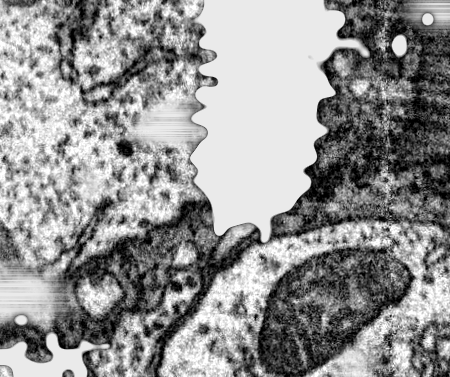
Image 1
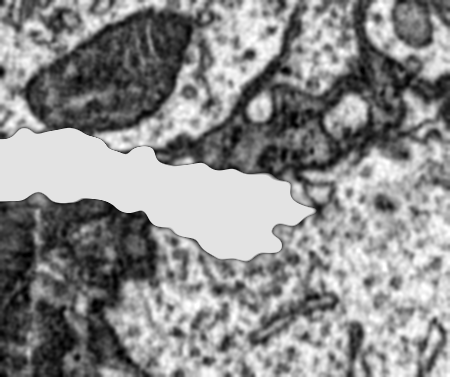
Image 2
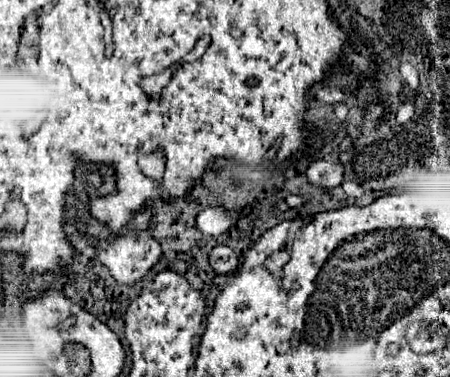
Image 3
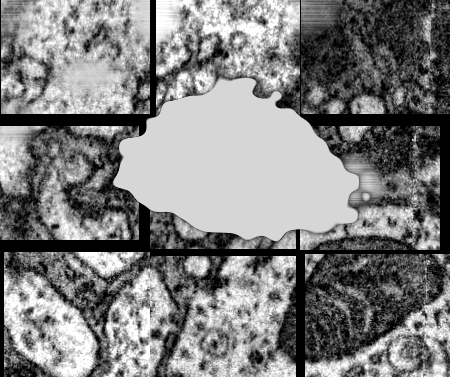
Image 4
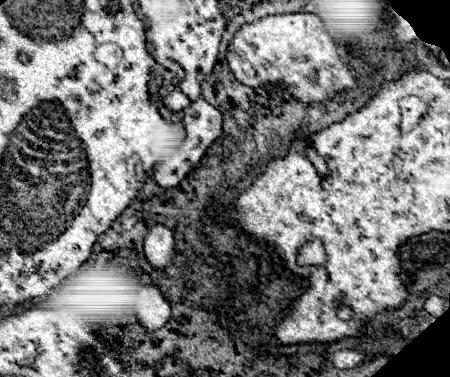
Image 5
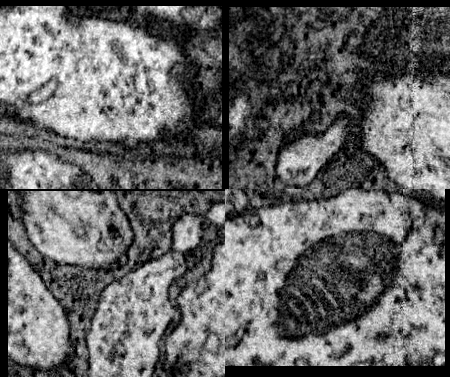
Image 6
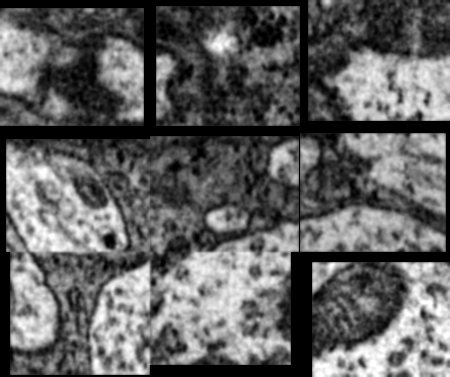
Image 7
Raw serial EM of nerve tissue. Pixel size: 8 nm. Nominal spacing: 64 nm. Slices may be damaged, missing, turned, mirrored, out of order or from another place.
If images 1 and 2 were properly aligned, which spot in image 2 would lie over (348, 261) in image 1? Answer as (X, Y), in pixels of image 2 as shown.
(87, 118)

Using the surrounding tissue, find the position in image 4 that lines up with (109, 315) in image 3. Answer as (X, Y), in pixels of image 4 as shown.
(93, 313)

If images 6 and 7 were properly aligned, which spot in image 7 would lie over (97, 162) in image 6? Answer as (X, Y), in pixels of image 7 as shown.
(107, 169)

